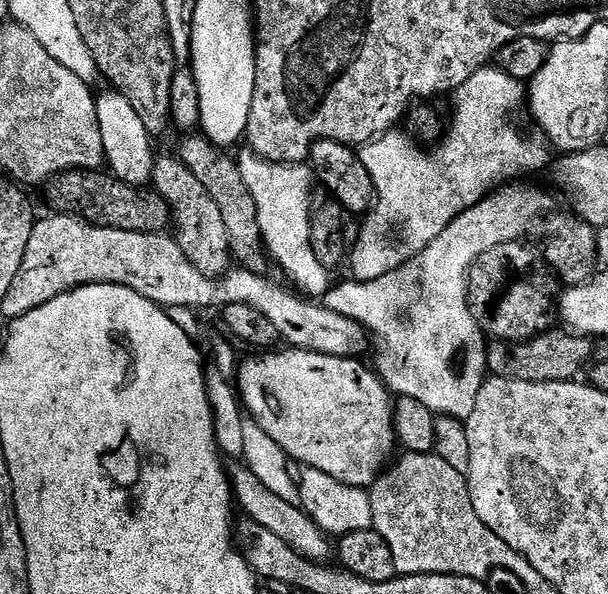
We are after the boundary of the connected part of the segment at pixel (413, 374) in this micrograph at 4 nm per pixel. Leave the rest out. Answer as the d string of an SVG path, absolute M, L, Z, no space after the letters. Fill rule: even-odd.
M509 184L493 190L474 208L459 214L455 220L415 258L394 272L370 282L347 280L329 285L328 293L322 299L323 306L338 316L354 320L363 326L369 335L374 334L379 340L382 353L374 363L384 385L396 396L417 400L430 408L437 416L451 416L467 420L476 403L476 394L481 383L489 373L486 335L480 328L468 307L468 274L478 256L486 256L490 248L502 244L520 242L531 231L534 223L553 209L552 198L544 190L535 190L528 184ZM464 354L460 362L460 372L454 366L456 358Z

